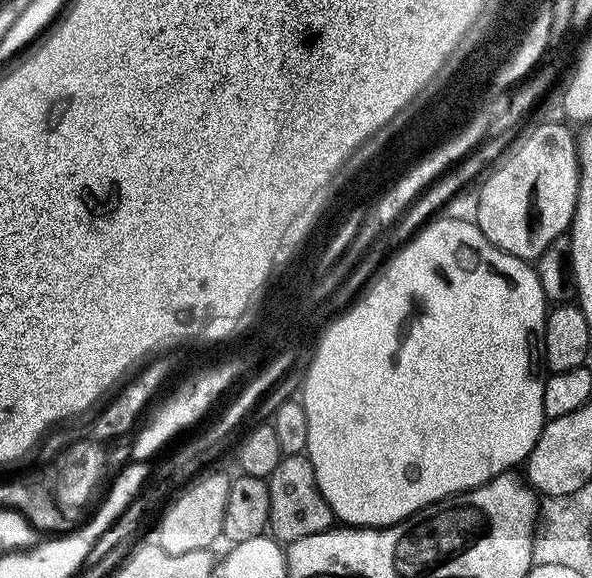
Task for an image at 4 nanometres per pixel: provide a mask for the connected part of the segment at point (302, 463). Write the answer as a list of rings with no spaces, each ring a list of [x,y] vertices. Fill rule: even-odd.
[[[297,453],[291,457],[283,456],[281,463],[272,471],[266,481],[268,487],[268,533],[279,543],[289,543],[304,539],[304,535],[316,535],[335,524],[334,512],[324,499],[316,483],[314,468],[309,456]]]

